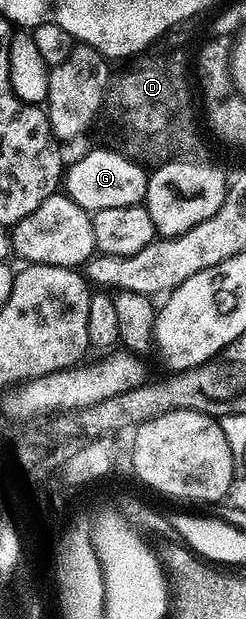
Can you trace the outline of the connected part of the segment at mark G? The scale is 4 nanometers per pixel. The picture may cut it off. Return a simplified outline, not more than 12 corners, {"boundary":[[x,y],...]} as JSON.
{"boundary":[[114,149],[67,167],[62,190],[81,208],[143,203],[145,167]]}

